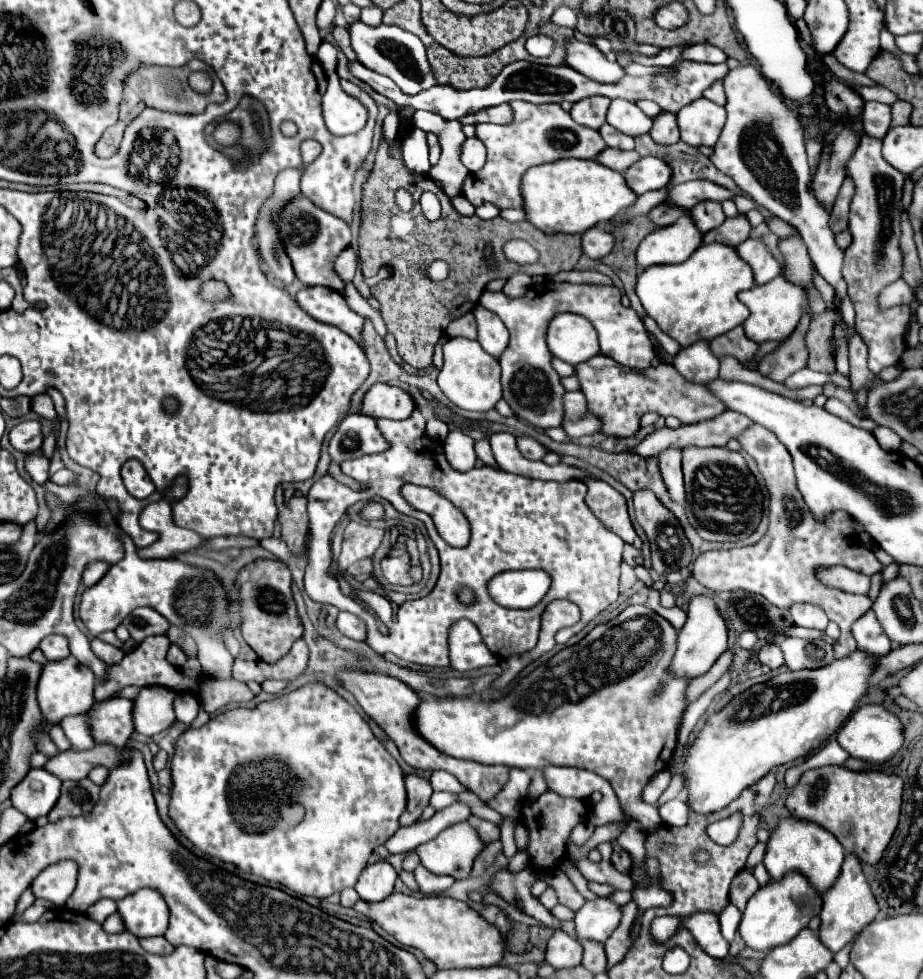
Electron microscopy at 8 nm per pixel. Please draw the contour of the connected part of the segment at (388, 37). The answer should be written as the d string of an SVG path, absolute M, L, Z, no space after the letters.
M356 22L350 26L350 38L352 38L352 48L354 48L358 60L366 68L394 80L402 92L418 94L418 92L428 90L438 84L438 80L432 72L432 66L426 58L426 48L418 36L414 36L406 30L400 30L398 26L382 24L378 28L372 28L372 26L366 26L364 22Z

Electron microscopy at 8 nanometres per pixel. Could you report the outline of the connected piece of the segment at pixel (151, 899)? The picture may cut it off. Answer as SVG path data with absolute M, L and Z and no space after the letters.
M144 888L124 900L118 900L118 912L124 928L136 938L164 936L168 928L168 906L156 890Z

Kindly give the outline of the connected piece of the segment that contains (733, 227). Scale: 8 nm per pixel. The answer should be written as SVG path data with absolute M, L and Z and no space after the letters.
M740 214L736 218L726 218L726 222L720 228L706 232L702 242L704 244L722 242L722 244L728 244L728 246L736 246L736 244L740 244L748 238L748 232L750 232L750 224L748 224L746 216Z

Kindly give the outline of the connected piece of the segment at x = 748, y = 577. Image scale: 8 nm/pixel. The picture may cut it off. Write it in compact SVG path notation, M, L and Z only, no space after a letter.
M754 424L742 436L738 436L742 448L758 462L758 468L770 490L770 526L768 534L754 546L730 548L730 550L708 550L694 560L694 578L718 592L718 590L746 590L768 598L778 608L790 608L796 602L814 602L824 608L826 616L840 626L840 638L834 644L836 658L848 654L850 624L854 624L864 612L872 608L872 600L860 594L846 594L822 586L814 578L814 568L822 564L839 564L868 576L883 569L872 550L864 548L854 530L854 518L836 512L832 522L818 524L812 520L794 480L792 458L784 444L760 424Z

